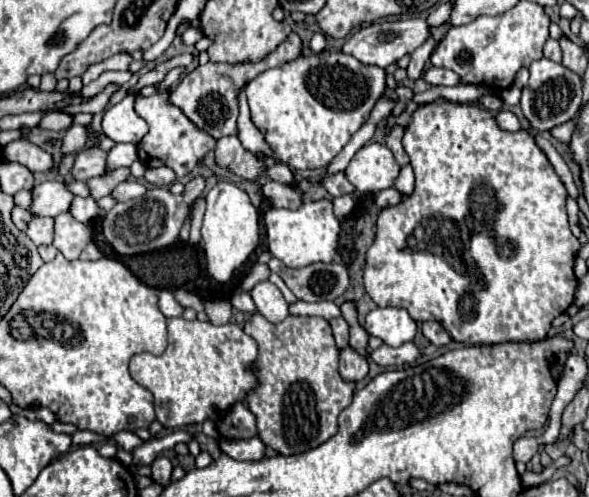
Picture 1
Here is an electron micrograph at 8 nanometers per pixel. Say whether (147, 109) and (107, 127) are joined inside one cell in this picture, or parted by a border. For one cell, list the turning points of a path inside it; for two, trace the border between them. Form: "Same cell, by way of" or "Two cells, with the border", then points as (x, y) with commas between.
Two cells, with the border (136, 94), (134, 109), (149, 125), (148, 133), (144, 135), (144, 138), (137, 146)

